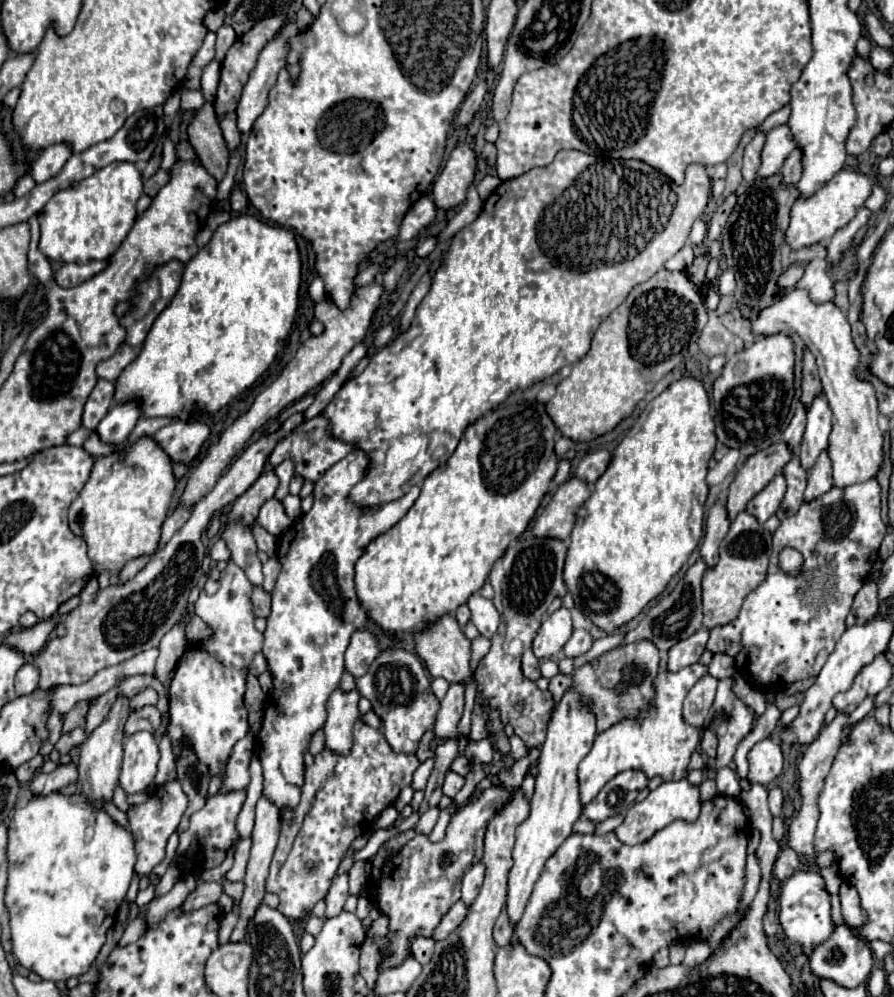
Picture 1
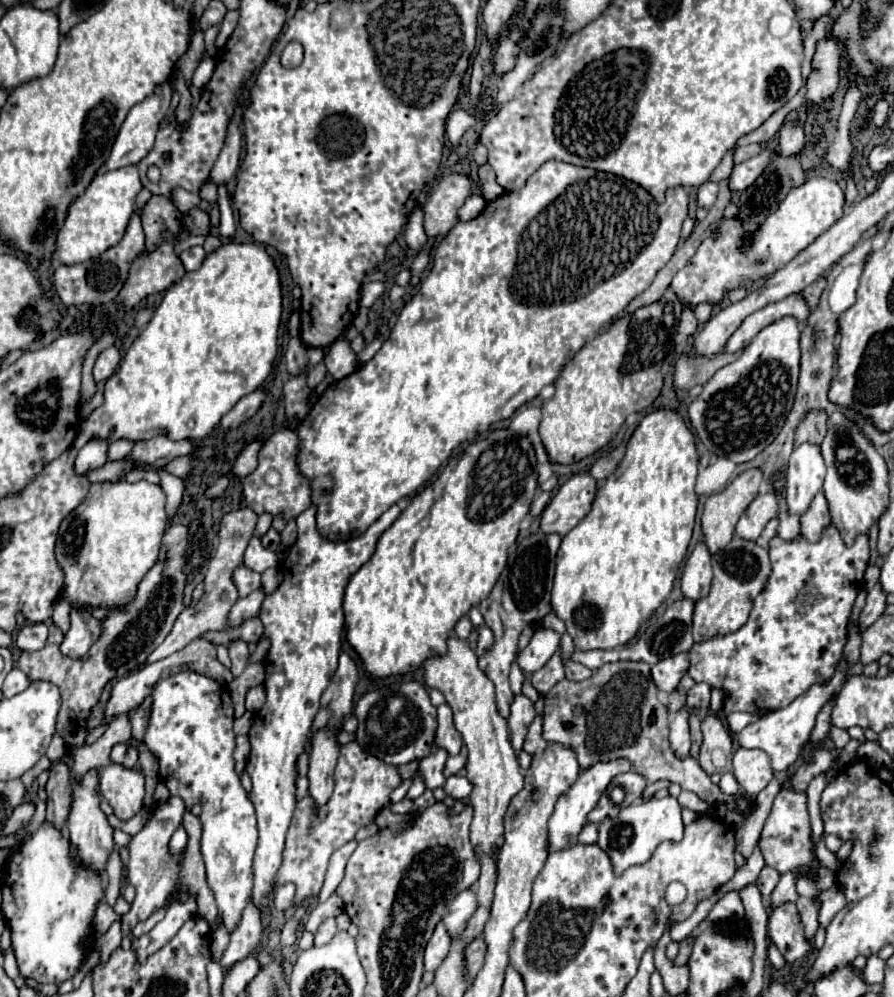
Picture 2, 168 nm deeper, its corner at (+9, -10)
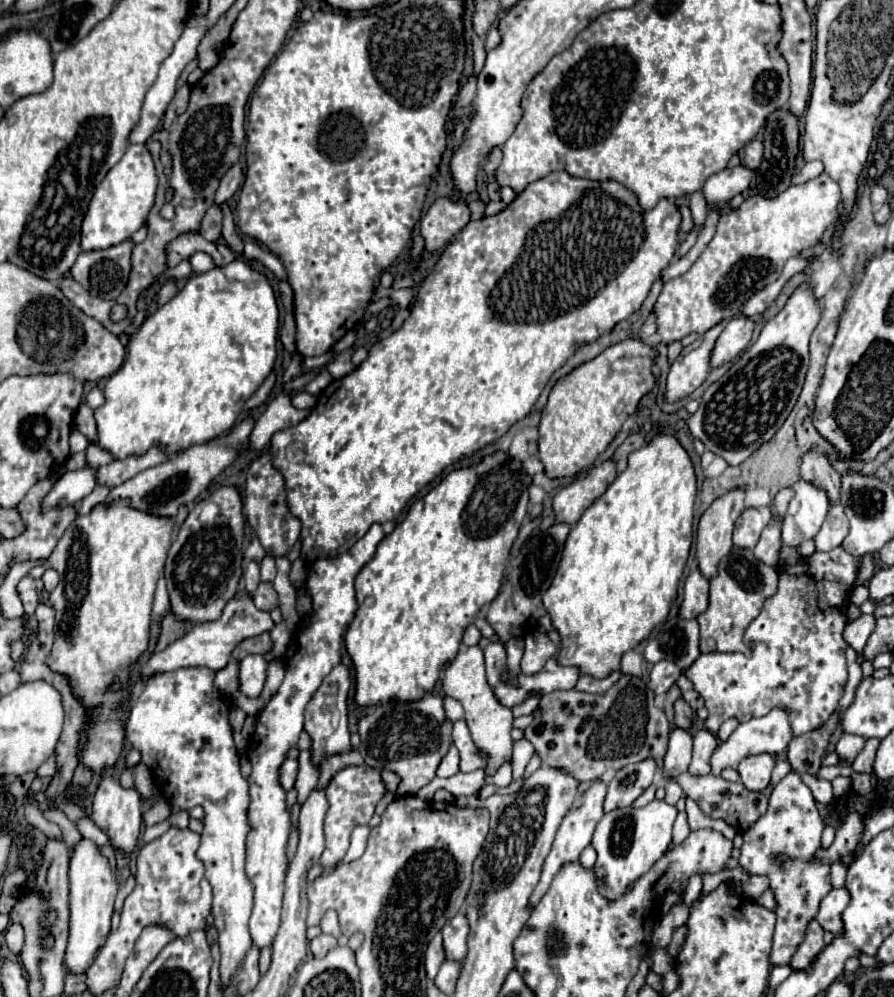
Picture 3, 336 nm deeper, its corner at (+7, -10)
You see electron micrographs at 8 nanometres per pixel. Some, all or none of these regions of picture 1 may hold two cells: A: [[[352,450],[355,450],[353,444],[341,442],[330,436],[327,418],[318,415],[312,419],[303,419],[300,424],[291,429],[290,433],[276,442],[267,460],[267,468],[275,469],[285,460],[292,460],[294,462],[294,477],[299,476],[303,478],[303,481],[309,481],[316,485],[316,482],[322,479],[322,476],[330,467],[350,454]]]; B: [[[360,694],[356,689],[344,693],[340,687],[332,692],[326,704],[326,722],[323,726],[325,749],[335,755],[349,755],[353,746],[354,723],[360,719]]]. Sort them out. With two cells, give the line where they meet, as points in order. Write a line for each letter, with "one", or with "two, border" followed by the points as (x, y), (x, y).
A: one
B: one

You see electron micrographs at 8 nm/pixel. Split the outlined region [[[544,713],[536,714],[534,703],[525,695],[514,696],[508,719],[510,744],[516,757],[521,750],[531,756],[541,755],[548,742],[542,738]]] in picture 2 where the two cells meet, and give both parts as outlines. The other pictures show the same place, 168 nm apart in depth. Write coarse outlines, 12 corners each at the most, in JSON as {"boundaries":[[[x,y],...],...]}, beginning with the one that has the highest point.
{"boundaries":[[[514,696],[508,719],[516,757],[523,750],[535,705]],[[544,713],[536,714],[528,726],[523,750],[541,755],[548,742],[542,738]]]}

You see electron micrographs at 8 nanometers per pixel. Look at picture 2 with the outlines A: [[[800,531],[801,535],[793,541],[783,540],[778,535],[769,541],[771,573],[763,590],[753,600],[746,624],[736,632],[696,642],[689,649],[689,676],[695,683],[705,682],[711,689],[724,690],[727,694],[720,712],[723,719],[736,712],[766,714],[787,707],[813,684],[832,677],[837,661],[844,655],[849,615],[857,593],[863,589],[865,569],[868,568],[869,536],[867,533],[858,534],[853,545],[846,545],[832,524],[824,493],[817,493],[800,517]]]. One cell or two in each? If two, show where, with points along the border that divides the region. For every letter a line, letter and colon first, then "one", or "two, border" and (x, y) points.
A: two, border (831, 524), (822, 531), (816, 541), (810, 541), (801, 535)

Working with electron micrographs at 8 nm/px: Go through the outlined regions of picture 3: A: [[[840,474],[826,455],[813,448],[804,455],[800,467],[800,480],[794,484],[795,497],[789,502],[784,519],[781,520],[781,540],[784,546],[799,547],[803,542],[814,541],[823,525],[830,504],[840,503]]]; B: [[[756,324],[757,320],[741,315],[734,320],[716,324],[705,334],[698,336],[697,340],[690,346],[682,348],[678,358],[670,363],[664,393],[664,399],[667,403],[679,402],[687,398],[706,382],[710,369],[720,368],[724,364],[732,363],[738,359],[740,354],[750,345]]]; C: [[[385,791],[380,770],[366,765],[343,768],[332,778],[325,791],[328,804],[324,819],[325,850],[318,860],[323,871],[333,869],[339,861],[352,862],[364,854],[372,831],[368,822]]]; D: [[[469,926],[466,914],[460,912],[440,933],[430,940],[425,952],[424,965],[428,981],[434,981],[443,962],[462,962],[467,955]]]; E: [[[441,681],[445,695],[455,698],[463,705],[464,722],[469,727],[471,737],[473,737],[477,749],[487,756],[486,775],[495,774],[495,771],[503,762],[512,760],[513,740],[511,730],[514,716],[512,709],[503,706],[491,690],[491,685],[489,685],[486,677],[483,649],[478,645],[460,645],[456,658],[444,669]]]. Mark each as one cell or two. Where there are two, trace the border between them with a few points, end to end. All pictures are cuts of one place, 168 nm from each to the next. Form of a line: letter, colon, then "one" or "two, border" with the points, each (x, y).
A: two, border (800, 479), (810, 481), (820, 487), (831, 503)
B: two, border (722, 323), (722, 329), (716, 337), (710, 352), (710, 368)
C: two, border (367, 824), (358, 824), (351, 831), (349, 844), (342, 860)
D: two, border (441, 933), (441, 943), (446, 960)
E: one

